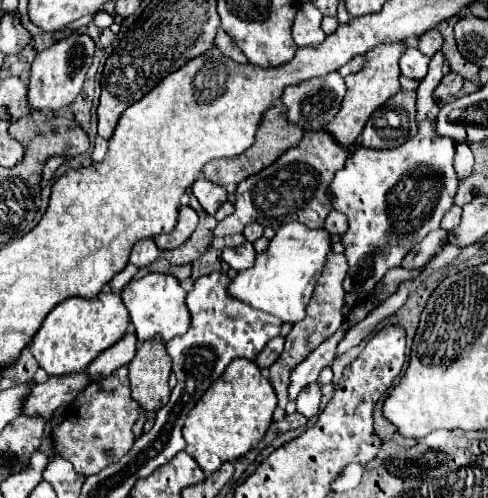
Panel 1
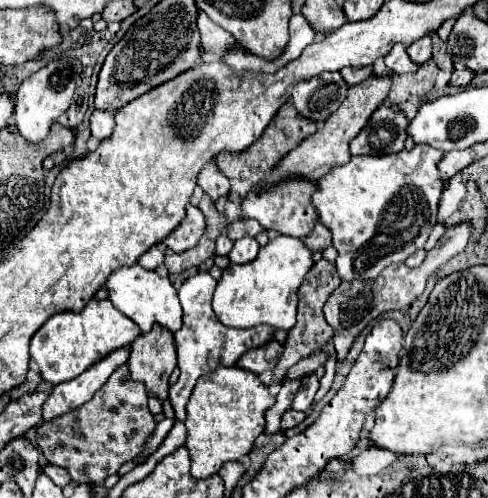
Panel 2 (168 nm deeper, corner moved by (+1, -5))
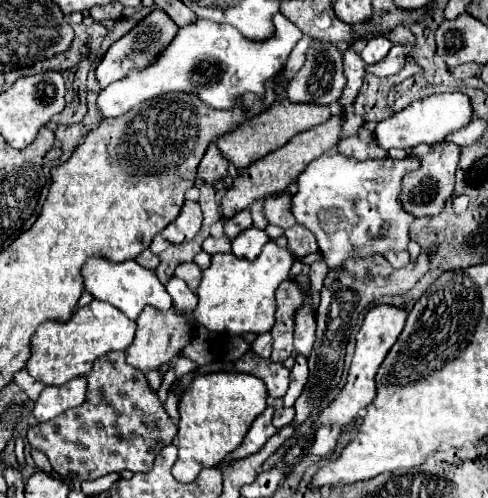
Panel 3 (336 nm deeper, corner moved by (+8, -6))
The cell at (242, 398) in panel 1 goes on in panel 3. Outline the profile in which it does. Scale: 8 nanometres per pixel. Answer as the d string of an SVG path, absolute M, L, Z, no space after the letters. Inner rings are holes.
M198 374L180 398L178 458L172 466L172 476L178 482L194 482L200 470L218 466L234 448L240 446L256 416L266 410L266 396L264 382L252 374Z

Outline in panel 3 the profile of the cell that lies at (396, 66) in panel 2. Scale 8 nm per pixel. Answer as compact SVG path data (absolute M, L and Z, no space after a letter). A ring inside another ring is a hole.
M378 36L378 38L372 38L372 40L366 42L366 46L360 50L360 58L366 64L376 64L388 54L390 48L392 48L392 42L384 36Z

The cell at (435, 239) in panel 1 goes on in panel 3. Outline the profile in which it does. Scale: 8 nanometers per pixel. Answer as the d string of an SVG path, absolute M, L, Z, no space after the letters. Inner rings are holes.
M404 250L404 252L388 252L388 256L384 256L394 268L402 268L402 266L406 266L408 262L410 262L410 256L408 256L408 252Z

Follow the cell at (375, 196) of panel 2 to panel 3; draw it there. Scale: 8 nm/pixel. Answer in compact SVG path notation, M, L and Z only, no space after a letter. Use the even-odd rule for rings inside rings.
M338 152L324 154L310 162L298 176L298 192L292 196L292 214L298 224L306 226L318 240L330 268L338 268L352 256L368 258L388 250L400 252L408 248L408 228L414 220L400 204L402 176L416 170L416 158L404 160L352 160Z

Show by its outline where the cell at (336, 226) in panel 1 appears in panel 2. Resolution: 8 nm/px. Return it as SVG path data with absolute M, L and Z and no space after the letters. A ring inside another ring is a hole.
M317 223L315 229L303 239L305 245L313 251L323 251L325 247L331 245L331 231L327 231L327 227L323 227L323 223Z

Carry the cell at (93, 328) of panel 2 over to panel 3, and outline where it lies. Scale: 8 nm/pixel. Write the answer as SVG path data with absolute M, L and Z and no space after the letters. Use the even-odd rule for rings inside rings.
M92 300L88 306L72 312L68 322L44 322L32 340L32 356L26 362L28 374L46 384L62 386L72 378L86 376L96 358L112 350L126 350L136 334L136 322L108 302Z

